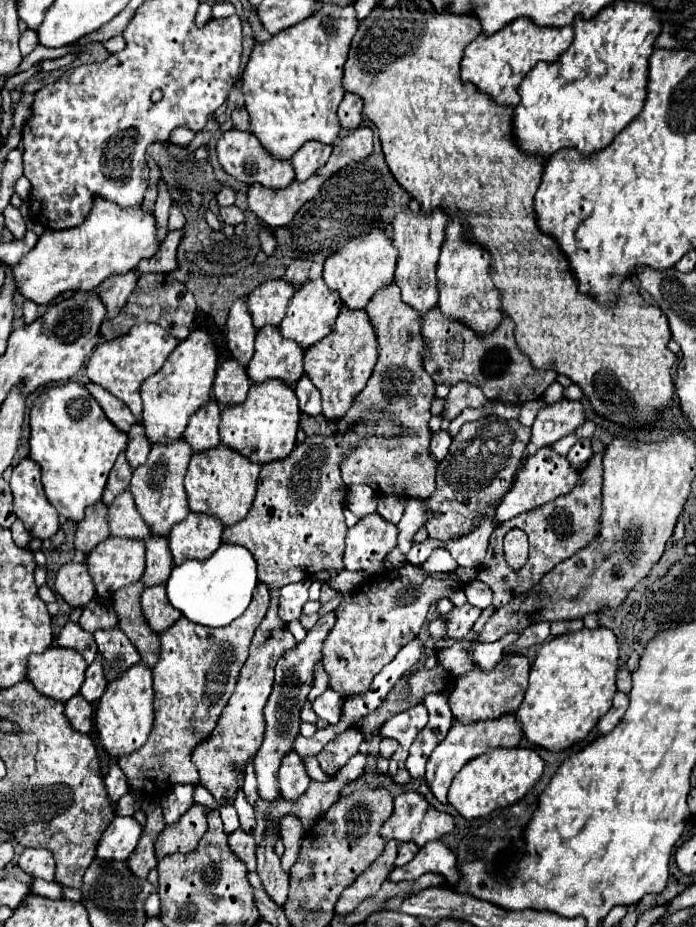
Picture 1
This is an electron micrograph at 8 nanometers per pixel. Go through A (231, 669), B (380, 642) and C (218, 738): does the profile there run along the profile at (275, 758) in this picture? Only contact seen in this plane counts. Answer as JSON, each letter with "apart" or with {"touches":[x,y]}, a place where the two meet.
{"A":"apart","B":{"touches":[327,636]},"C":{"touches":[268,697]}}

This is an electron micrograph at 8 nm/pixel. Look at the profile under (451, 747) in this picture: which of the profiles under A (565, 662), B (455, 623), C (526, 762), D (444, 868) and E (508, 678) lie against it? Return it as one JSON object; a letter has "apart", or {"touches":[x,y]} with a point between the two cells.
{"A":{"touches":[519,723]},"B":"apart","C":{"touches":[471,760]},"D":"apart","E":{"touches":[483,720]}}

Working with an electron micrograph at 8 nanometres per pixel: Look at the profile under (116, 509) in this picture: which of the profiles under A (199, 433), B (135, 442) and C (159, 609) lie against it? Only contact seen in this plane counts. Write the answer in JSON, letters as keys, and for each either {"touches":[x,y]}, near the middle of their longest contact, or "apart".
{"A":"apart","B":"apart","C":"apart"}

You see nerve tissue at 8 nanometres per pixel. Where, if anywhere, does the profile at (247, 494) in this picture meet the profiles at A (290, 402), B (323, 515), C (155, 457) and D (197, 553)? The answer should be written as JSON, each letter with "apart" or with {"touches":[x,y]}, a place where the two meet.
{"A":{"touches":[240,455]},"B":{"touches":[251,502]},"C":{"touches":[183,484]},"D":{"touches":[209,515]}}

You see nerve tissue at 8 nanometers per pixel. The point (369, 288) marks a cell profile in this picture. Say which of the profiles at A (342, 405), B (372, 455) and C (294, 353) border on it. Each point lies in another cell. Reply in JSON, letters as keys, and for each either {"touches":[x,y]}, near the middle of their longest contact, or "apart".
{"A":{"touches":[352,309]},"B":{"touches":[376,293]},"C":"apart"}

